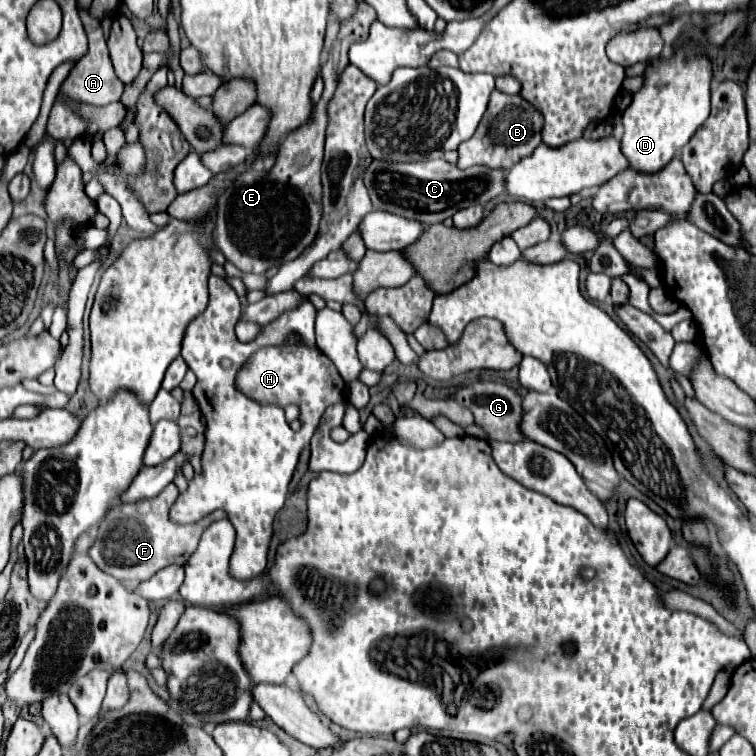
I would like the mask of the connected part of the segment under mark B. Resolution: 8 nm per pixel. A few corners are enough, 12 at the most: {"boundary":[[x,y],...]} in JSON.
{"boundary":[[494,90],[456,166],[508,170],[542,142],[542,112]]}

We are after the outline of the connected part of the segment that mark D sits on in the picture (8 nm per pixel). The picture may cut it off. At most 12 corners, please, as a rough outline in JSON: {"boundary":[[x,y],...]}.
{"boundary":[[686,44],[622,114],[632,170],[660,172],[710,116],[710,62]]}

